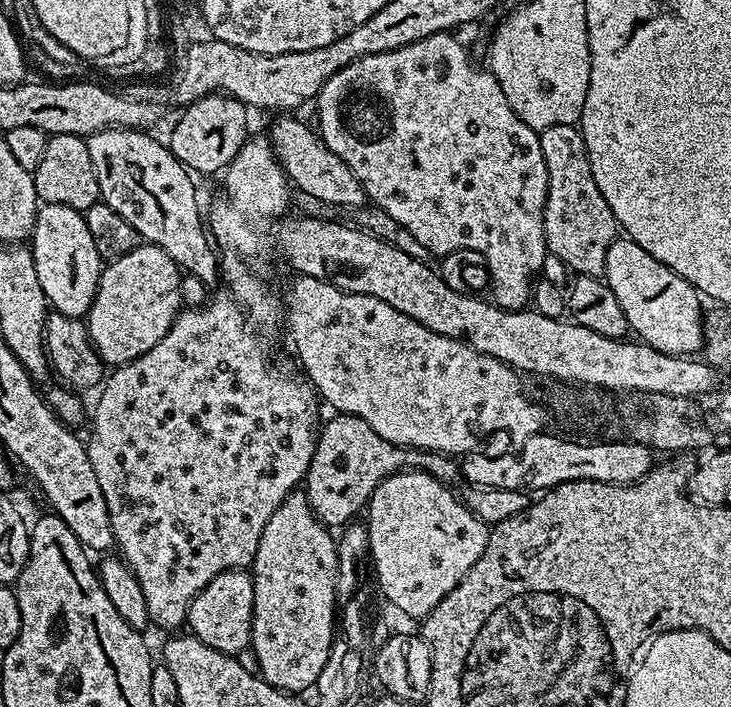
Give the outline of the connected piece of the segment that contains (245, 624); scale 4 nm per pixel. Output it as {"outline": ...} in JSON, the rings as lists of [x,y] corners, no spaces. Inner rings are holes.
{"outline":[[[235,568],[218,574],[188,603],[187,627],[191,635],[223,656],[239,657],[240,651],[252,642],[252,615],[254,614],[254,586],[251,571]]]}

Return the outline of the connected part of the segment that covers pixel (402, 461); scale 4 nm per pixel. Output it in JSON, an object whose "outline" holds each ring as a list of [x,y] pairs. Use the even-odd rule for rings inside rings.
{"outline":[[[336,414],[333,417],[333,420],[325,428],[323,425],[319,429],[316,449],[306,477],[306,491],[310,506],[317,518],[323,524],[328,525],[329,529],[339,529],[341,526],[347,525],[353,518],[359,517],[356,515],[359,512],[361,515],[367,509],[368,500],[374,494],[377,486],[387,476],[392,476],[396,472],[405,470],[429,472],[434,478],[438,478],[443,484],[449,486],[455,485],[456,476],[458,480],[458,464],[457,461],[456,464],[452,461],[455,459],[451,455],[443,452],[422,452],[418,448],[399,448],[396,444],[386,442],[386,438],[382,438],[382,434],[374,434],[374,430],[370,430],[370,426],[366,422],[362,422],[362,418],[343,414]]]}

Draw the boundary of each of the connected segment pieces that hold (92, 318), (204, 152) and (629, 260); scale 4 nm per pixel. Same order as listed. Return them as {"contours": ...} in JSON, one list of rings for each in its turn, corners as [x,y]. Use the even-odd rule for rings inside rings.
{"contours":[[[[141,243],[130,254],[111,261],[100,273],[96,300],[86,323],[96,353],[108,366],[129,364],[158,346],[181,311],[182,270],[156,244]]],[[[213,94],[193,100],[183,111],[180,121],[172,128],[172,137],[167,137],[168,147],[181,164],[193,173],[223,173],[228,163],[238,154],[238,150],[242,150],[244,141],[249,139],[249,109],[233,96]]],[[[617,238],[606,254],[603,279],[614,290],[629,329],[643,343],[671,356],[691,357],[703,349],[706,320],[702,308],[700,312],[700,293],[674,270],[658,262],[658,258],[646,254],[642,246],[627,238]]]]}

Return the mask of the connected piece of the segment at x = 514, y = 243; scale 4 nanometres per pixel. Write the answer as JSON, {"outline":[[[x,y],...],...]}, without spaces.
{"outline":[[[439,32],[430,34],[421,40],[410,42],[401,48],[395,48],[382,54],[370,54],[366,58],[358,58],[350,62],[338,74],[334,74],[322,86],[322,90],[316,96],[316,120],[320,123],[318,135],[324,144],[360,180],[364,187],[367,199],[373,205],[380,207],[394,218],[395,222],[414,234],[414,237],[425,247],[427,252],[436,258],[443,258],[454,250],[478,250],[482,258],[486,258],[486,266],[492,275],[490,281],[491,299],[499,308],[505,308],[511,312],[527,309],[530,297],[533,295],[534,281],[541,275],[540,267],[544,259],[549,259],[548,243],[544,233],[544,207],[546,206],[546,194],[548,193],[548,171],[546,170],[546,158],[542,158],[542,146],[540,145],[540,133],[535,132],[506,102],[506,94],[502,94],[502,86],[493,78],[491,71],[476,72],[468,52],[455,40],[452,32]]]}

